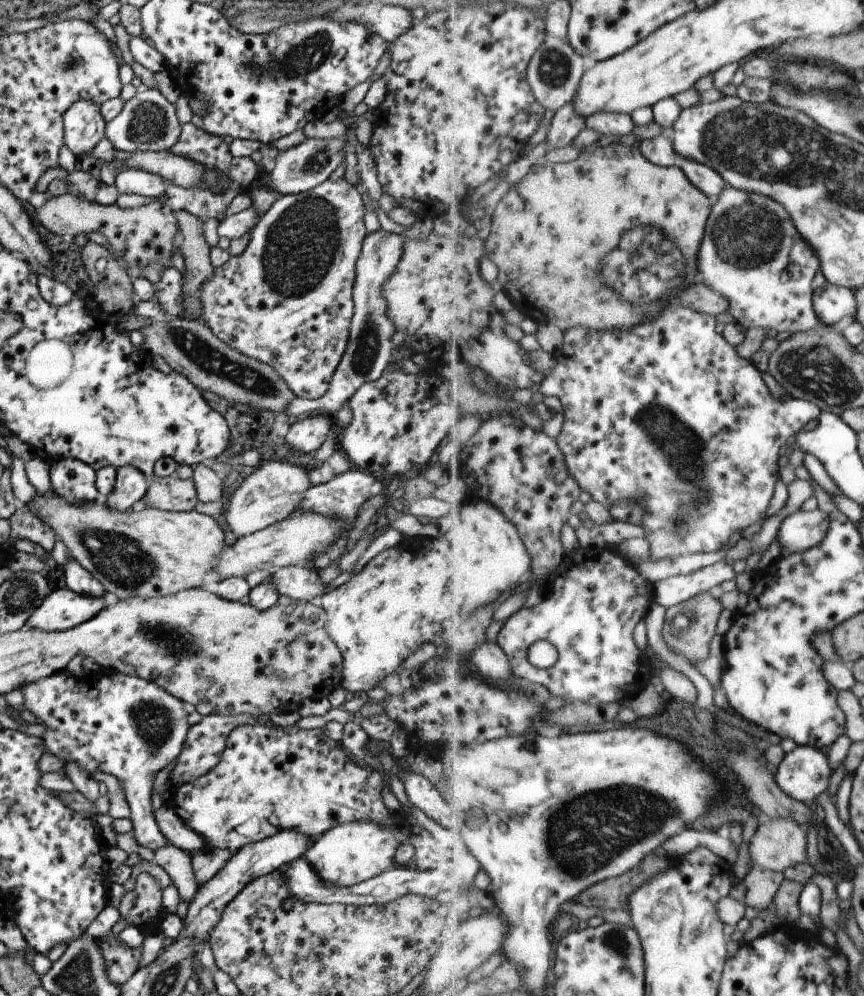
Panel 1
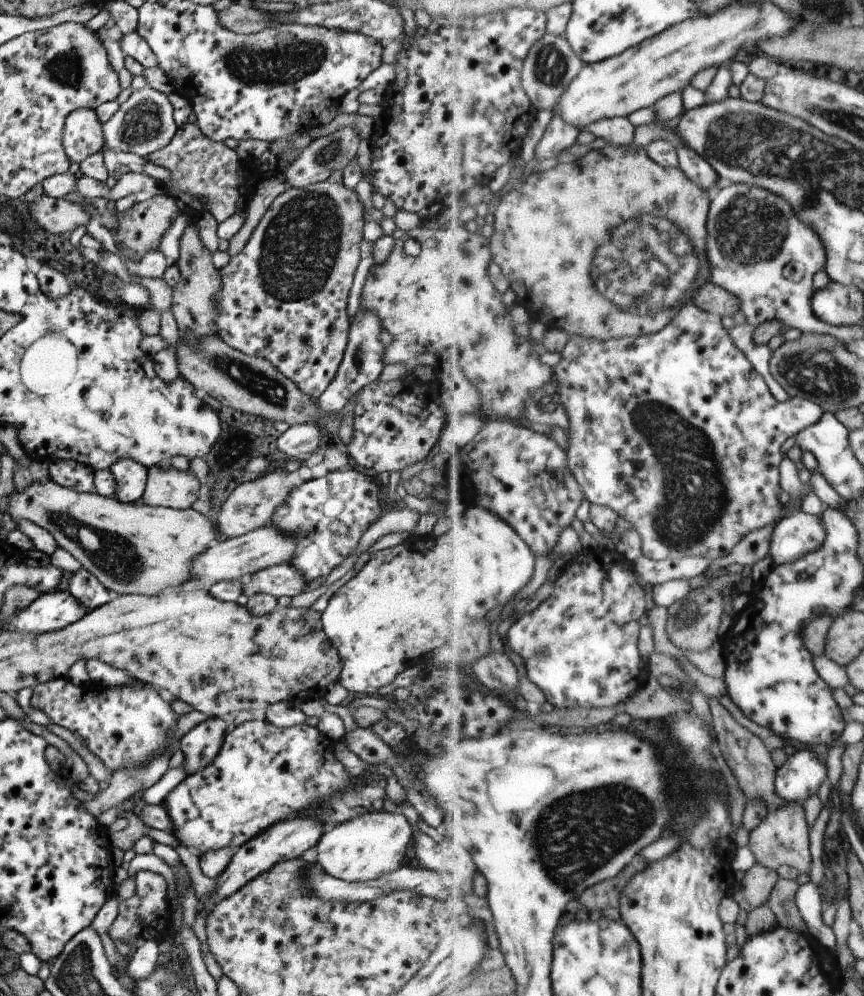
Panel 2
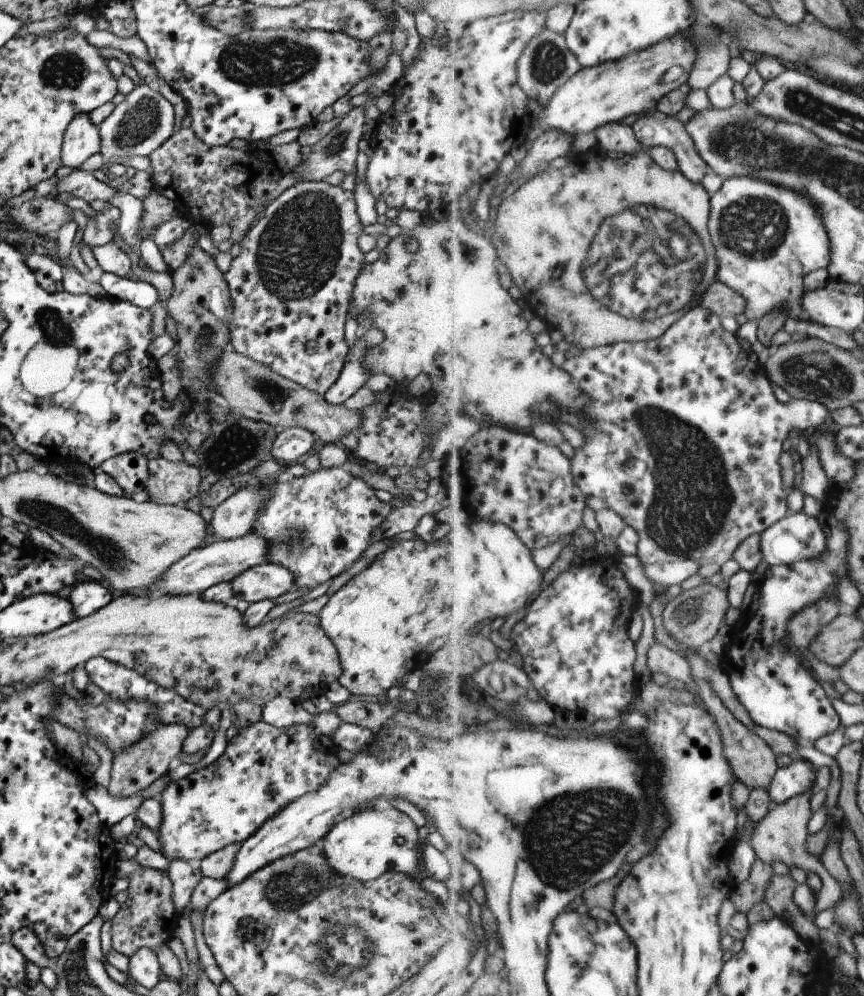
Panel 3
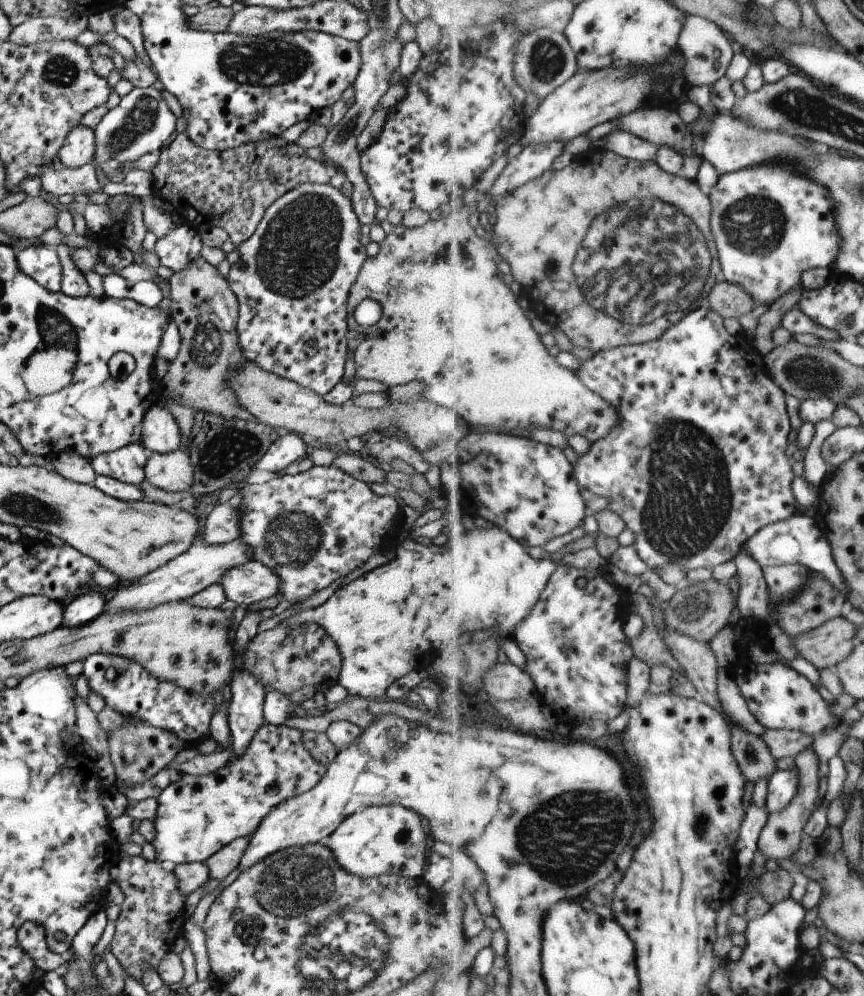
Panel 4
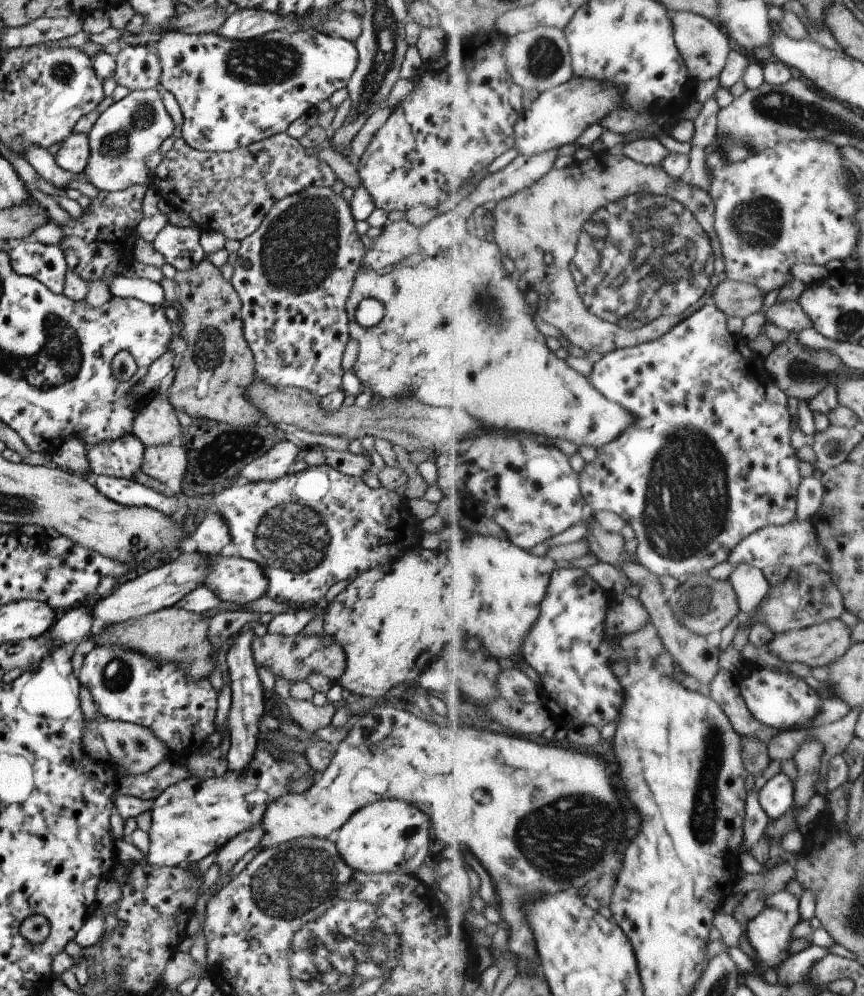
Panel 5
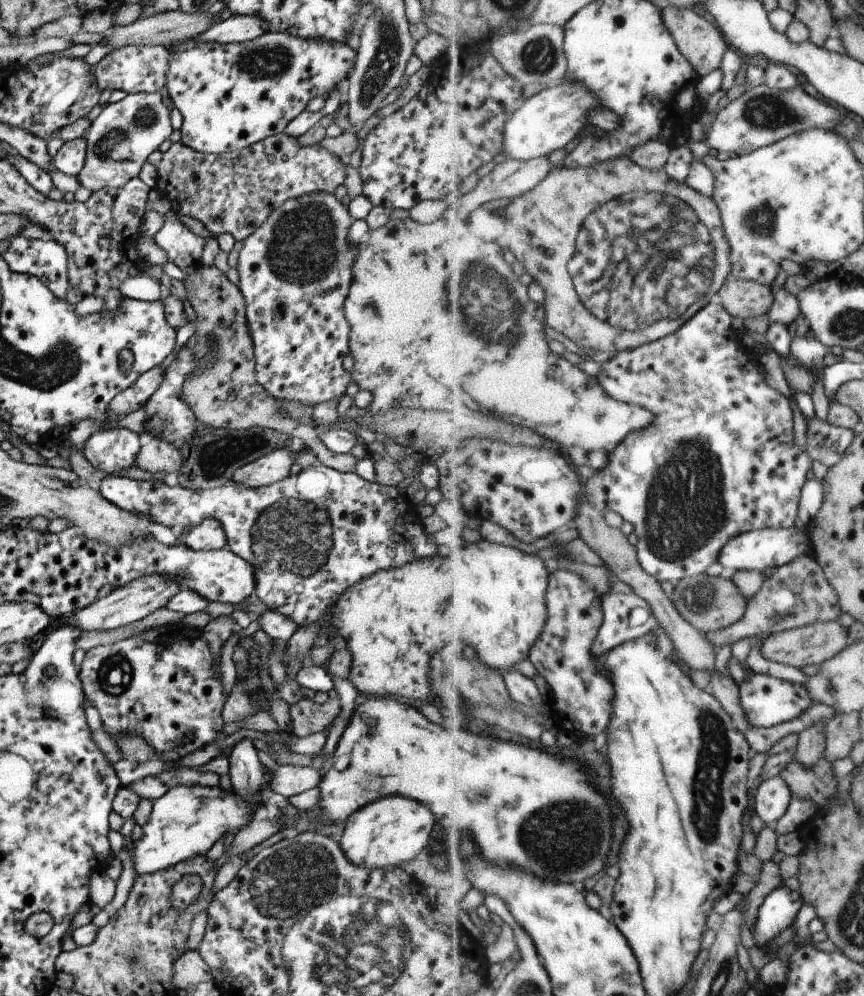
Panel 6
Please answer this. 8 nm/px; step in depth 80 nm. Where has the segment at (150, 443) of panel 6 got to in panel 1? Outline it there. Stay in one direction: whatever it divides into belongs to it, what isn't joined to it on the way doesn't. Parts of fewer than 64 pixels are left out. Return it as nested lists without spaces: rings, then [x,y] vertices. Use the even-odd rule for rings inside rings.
[[[175,473],[161,478],[154,476],[141,498],[145,506],[162,511],[191,511],[198,501],[192,479],[177,478]]]

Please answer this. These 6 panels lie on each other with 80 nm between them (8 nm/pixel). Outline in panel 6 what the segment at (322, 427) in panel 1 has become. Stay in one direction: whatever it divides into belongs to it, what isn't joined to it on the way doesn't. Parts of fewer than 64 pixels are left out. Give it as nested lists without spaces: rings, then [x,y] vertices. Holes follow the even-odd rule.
[[[287,446],[273,449],[251,464],[235,470],[230,482],[259,488],[280,481],[289,475],[289,466],[293,464],[293,460],[293,453],[287,449]]]

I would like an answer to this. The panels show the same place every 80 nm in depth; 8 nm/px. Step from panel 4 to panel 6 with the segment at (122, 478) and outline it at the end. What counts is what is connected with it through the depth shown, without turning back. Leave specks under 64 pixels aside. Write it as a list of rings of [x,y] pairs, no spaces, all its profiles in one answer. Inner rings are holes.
[[[124,427],[97,430],[82,446],[84,459],[98,471],[117,474],[134,465],[142,438]]]

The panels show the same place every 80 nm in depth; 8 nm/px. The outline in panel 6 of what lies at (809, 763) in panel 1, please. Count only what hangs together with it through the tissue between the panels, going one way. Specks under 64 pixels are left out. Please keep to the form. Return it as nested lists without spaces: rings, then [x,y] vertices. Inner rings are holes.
[[[779,776],[761,782],[757,789],[755,810],[767,825],[774,828],[787,810],[791,799],[795,798],[787,781]]]

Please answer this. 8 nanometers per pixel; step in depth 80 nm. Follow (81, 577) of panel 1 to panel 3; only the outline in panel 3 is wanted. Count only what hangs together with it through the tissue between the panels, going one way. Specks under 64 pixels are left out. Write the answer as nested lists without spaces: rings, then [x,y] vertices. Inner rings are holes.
[[[84,578],[69,590],[68,599],[72,604],[74,618],[86,617],[105,606],[110,600],[109,590],[99,584],[99,580]]]

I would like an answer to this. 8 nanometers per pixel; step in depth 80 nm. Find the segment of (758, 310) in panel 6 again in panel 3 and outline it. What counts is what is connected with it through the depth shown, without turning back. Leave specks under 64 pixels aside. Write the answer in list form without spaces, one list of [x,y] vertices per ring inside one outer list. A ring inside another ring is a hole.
[[[721,281],[714,282],[703,295],[701,306],[720,317],[745,314],[747,300],[742,294]]]

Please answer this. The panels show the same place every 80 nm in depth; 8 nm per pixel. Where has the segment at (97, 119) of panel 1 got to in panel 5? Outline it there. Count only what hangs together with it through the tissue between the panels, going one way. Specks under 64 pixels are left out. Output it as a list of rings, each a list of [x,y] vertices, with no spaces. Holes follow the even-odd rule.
[[[71,133],[61,141],[54,161],[65,170],[81,173],[89,158],[89,143],[86,134]]]

